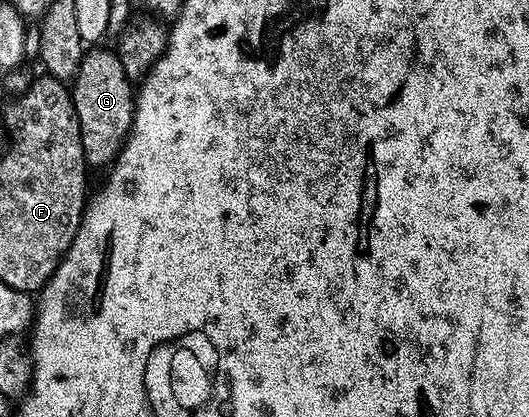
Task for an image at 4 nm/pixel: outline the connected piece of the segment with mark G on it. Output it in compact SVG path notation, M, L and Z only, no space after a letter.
M88 51L71 82L70 92L79 118L86 165L90 169L112 165L133 126L136 104L133 83L127 78L116 51Z

